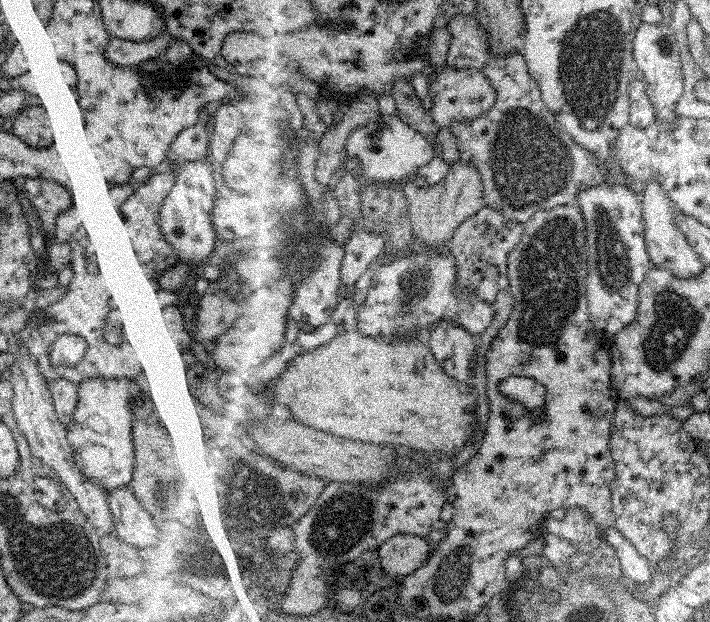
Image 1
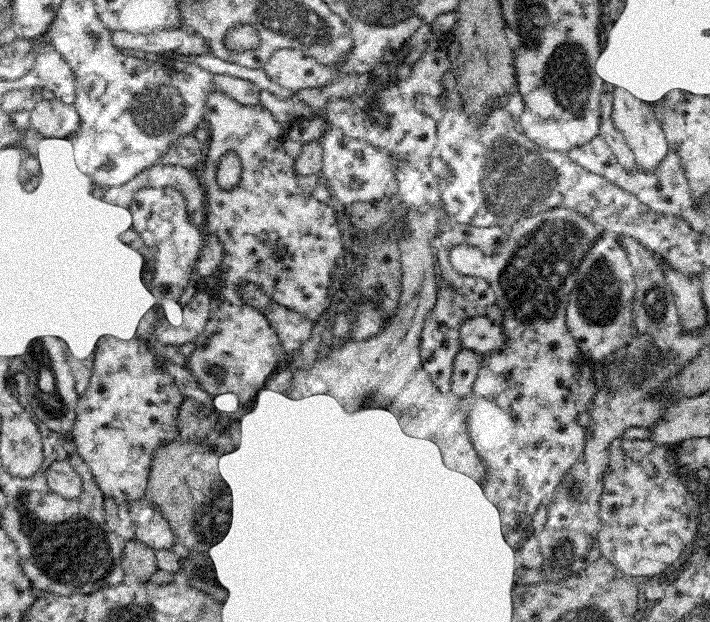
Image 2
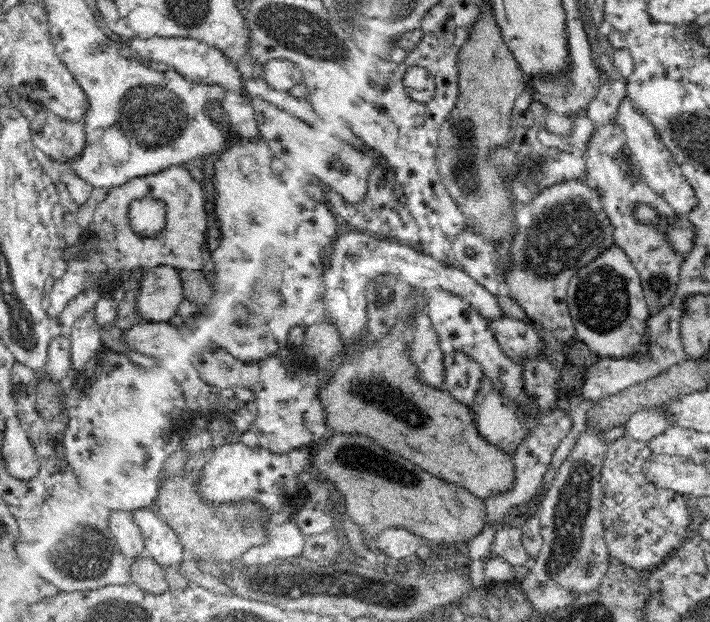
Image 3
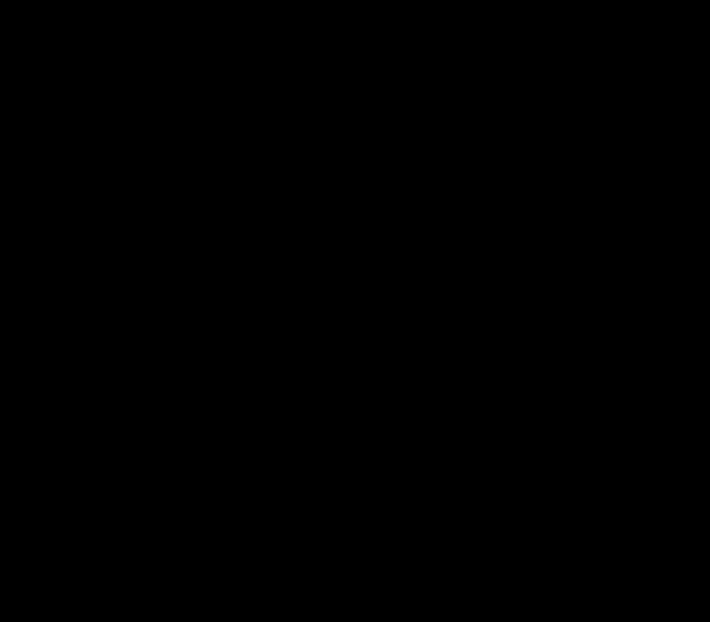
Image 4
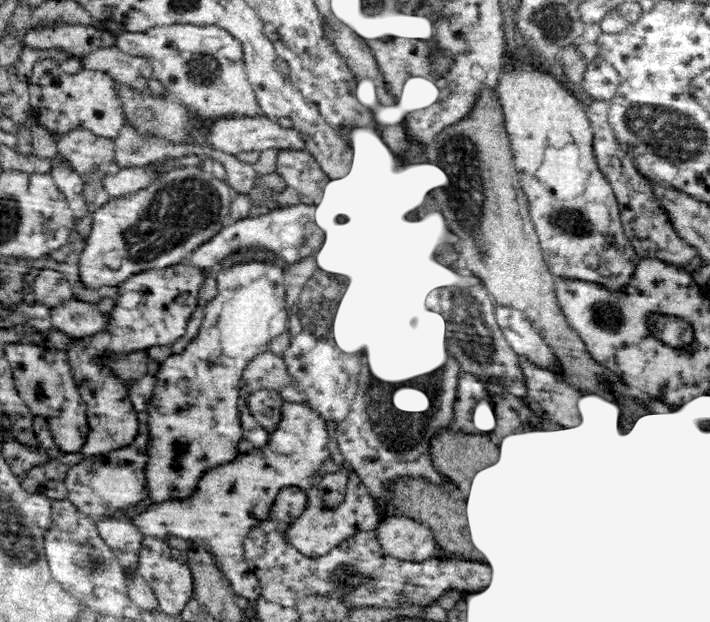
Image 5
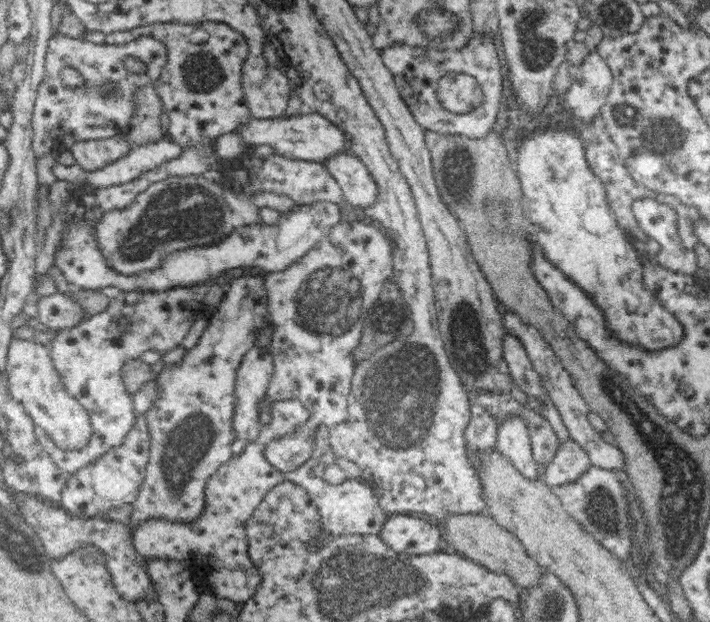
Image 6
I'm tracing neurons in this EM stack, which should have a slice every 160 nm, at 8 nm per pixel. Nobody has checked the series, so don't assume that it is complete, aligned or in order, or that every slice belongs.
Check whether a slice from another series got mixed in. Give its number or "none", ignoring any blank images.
none

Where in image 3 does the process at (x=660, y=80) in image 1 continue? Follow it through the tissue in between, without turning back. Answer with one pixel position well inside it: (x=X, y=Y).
(x=661, y=173)

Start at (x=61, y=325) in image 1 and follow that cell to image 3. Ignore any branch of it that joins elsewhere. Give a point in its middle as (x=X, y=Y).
(x=109, y=245)

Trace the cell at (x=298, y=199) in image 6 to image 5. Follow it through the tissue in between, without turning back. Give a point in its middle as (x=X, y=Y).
(x=300, y=170)

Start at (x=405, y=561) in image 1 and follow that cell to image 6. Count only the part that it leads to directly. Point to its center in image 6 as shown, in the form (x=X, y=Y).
(x=405, y=534)

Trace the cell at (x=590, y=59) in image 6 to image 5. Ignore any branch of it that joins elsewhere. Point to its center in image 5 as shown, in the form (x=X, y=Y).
(x=601, y=79)

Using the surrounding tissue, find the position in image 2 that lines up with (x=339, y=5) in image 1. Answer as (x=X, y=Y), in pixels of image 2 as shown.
(x=332, y=17)

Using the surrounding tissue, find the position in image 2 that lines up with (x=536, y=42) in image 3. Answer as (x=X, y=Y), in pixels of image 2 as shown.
(x=533, y=47)

